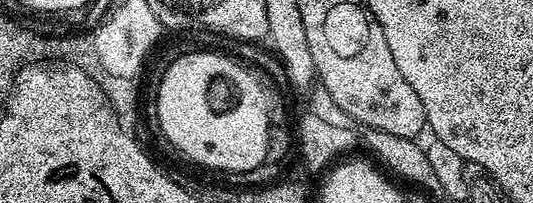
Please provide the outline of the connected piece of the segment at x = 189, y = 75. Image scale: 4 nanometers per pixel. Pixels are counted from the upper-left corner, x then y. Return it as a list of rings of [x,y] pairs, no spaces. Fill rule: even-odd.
[[[192,50],[177,56],[165,68],[161,81],[157,84],[157,124],[161,127],[163,135],[169,139],[173,148],[178,148],[189,160],[202,164],[205,168],[214,168],[217,172],[253,172],[262,163],[266,163],[269,155],[269,123],[267,122],[267,102],[262,81],[246,65],[236,61],[228,54],[211,52],[208,50]]]

